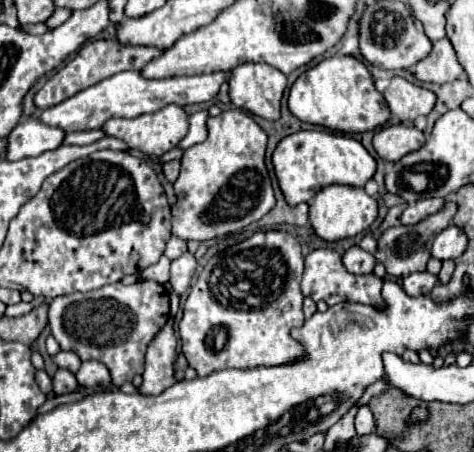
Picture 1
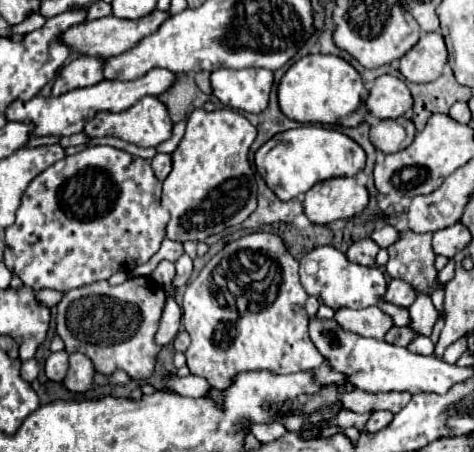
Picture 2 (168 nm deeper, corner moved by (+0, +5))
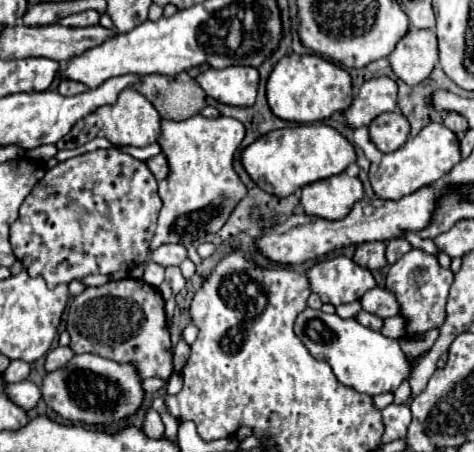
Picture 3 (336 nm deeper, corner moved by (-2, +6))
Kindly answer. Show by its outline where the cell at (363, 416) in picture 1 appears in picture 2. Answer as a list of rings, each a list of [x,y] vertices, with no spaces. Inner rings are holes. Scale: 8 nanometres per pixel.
[[[379,410],[379,412],[373,412],[373,416],[369,418],[369,422],[367,422],[365,430],[367,430],[367,432],[379,432],[379,430],[387,428],[391,420],[393,420],[393,412],[389,412],[389,410]]]

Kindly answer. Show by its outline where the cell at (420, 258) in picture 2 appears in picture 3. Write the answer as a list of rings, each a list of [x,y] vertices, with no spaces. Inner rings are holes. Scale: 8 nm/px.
[[[411,249],[391,265],[387,273],[387,289],[391,289],[401,305],[401,315],[407,317],[407,335],[417,335],[433,327],[441,327],[445,321],[445,301],[449,287],[453,283],[453,273],[437,263],[435,255],[421,249]]]

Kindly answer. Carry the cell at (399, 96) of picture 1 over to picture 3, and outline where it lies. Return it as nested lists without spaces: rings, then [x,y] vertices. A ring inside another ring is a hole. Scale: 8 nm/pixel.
[[[383,75],[367,79],[355,95],[351,107],[343,113],[349,127],[369,125],[375,117],[397,109],[397,83]]]

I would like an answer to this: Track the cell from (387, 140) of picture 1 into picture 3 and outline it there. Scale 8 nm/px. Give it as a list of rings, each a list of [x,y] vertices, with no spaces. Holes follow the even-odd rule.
[[[397,111],[383,113],[369,125],[371,141],[383,153],[397,151],[407,141],[409,131],[409,121],[405,121],[405,117],[401,117]]]

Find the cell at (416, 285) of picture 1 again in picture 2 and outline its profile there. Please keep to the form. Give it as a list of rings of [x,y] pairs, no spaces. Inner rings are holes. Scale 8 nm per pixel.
[[[391,280],[387,286],[387,292],[383,294],[383,300],[401,308],[409,308],[415,302],[417,294],[415,290],[411,290],[411,286],[407,286],[407,282],[403,280]]]

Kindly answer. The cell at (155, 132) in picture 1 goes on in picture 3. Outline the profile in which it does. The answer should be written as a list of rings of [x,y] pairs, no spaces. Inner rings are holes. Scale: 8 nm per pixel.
[[[129,87],[119,95],[115,105],[99,107],[91,115],[79,119],[73,125],[73,129],[61,141],[57,141],[57,149],[73,149],[73,147],[85,145],[87,141],[91,141],[95,137],[107,137],[117,147],[121,147],[121,145],[145,147],[145,145],[155,143],[159,139],[159,135],[161,135],[161,115],[153,107],[153,103],[147,101],[145,95],[141,95],[141,93],[137,93],[137,89]]]

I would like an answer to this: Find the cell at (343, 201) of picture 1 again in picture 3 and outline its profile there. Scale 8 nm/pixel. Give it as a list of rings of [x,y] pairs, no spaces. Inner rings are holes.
[[[347,173],[315,181],[301,189],[301,207],[305,213],[321,219],[341,219],[361,199],[363,185],[359,177],[349,177]]]

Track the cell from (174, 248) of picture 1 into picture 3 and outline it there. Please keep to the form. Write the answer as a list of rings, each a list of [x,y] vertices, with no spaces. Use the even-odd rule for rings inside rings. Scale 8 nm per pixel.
[[[161,245],[151,253],[151,259],[155,263],[159,263],[161,267],[169,267],[169,265],[181,265],[187,259],[187,251],[183,245]]]

